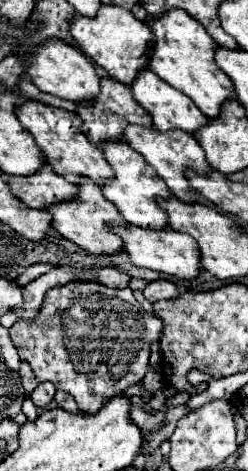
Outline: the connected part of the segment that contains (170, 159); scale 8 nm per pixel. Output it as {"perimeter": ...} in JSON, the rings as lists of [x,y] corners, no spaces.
{"perimeter":[[[129,125],[129,129],[125,129],[125,141],[135,149],[139,151],[145,161],[155,167],[157,175],[167,183],[167,187],[171,189],[173,195],[177,195],[181,201],[195,201],[195,191],[189,187],[189,181],[185,177],[185,169],[197,169],[199,173],[207,173],[211,167],[205,159],[205,153],[201,149],[201,145],[197,143],[197,139],[191,135],[191,133],[185,133],[185,131],[179,131],[179,129],[171,129],[171,135],[169,133],[161,133],[153,127],[143,127],[143,125]]]}

